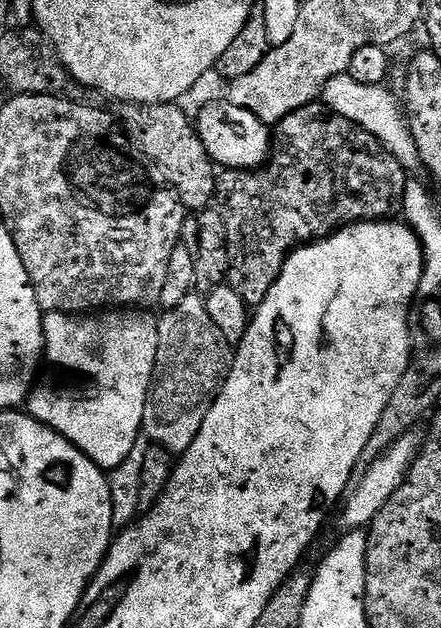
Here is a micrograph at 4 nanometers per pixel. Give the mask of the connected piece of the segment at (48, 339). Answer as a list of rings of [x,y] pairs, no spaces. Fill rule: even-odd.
[[[105,309],[100,313],[50,311],[44,316],[44,358],[53,372],[46,387],[38,386],[30,394],[28,414],[72,441],[102,469],[120,466],[143,431],[145,407],[155,382],[159,353],[159,319],[153,313],[149,309]]]

